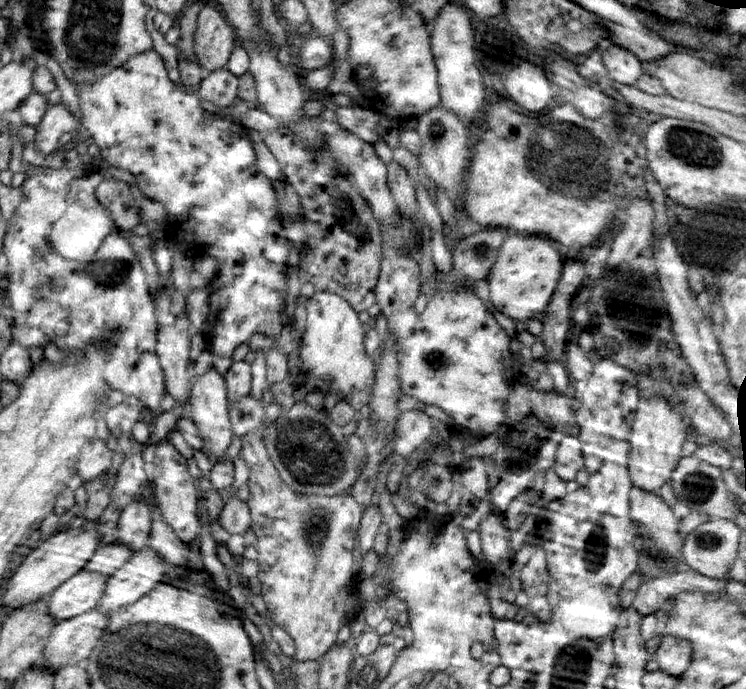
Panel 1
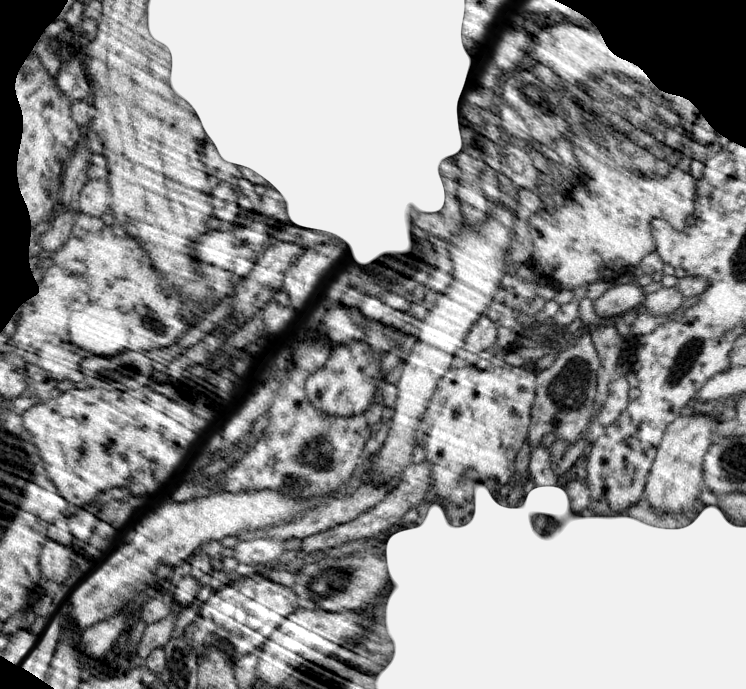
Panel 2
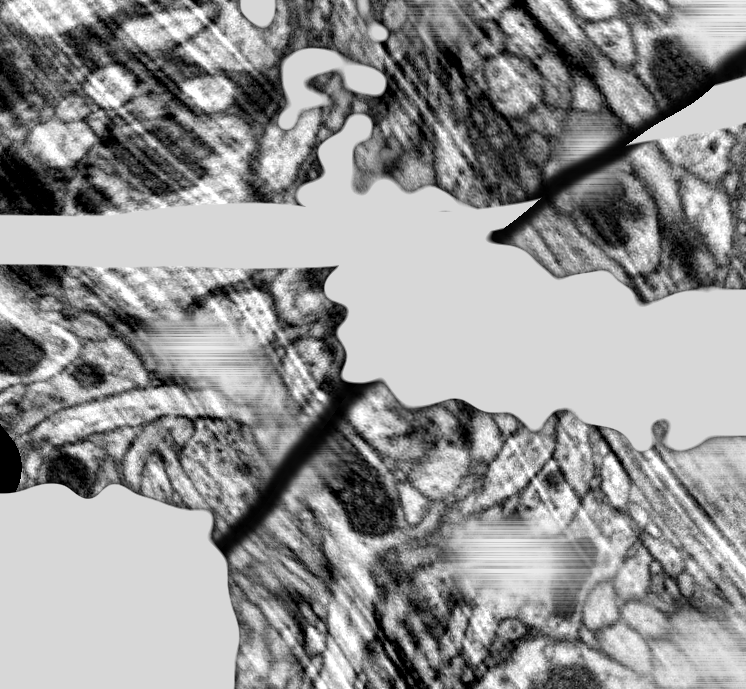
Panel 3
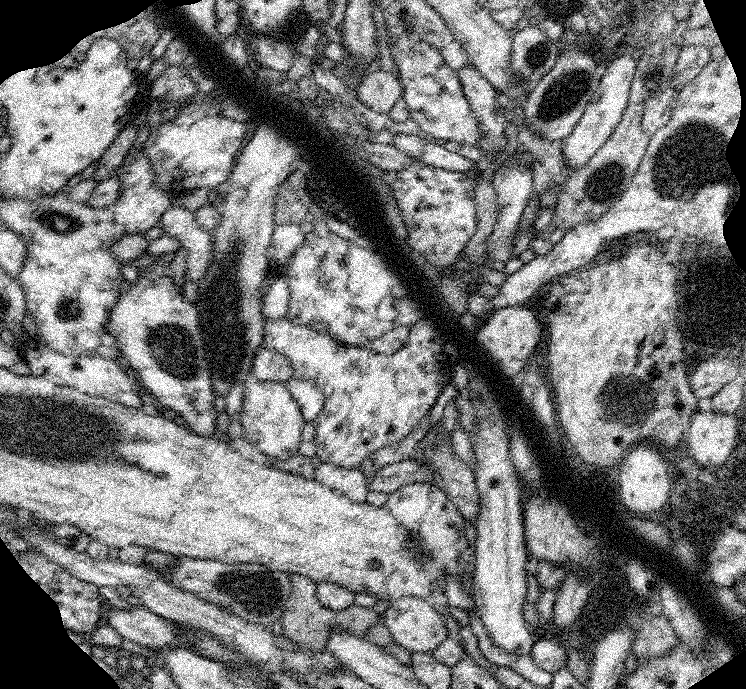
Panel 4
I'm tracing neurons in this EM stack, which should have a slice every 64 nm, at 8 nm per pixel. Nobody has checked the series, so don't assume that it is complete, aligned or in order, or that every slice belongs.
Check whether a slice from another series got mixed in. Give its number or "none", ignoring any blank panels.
none

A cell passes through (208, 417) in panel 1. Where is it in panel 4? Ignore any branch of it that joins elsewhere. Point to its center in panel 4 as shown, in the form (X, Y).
(271, 424)

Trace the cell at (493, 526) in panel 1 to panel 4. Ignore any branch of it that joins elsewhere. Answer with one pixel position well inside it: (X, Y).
(379, 90)

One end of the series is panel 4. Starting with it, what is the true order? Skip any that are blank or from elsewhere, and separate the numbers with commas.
4, 3, 2, 1

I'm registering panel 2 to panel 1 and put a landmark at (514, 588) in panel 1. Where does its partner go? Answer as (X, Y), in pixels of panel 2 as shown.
(651, 287)

